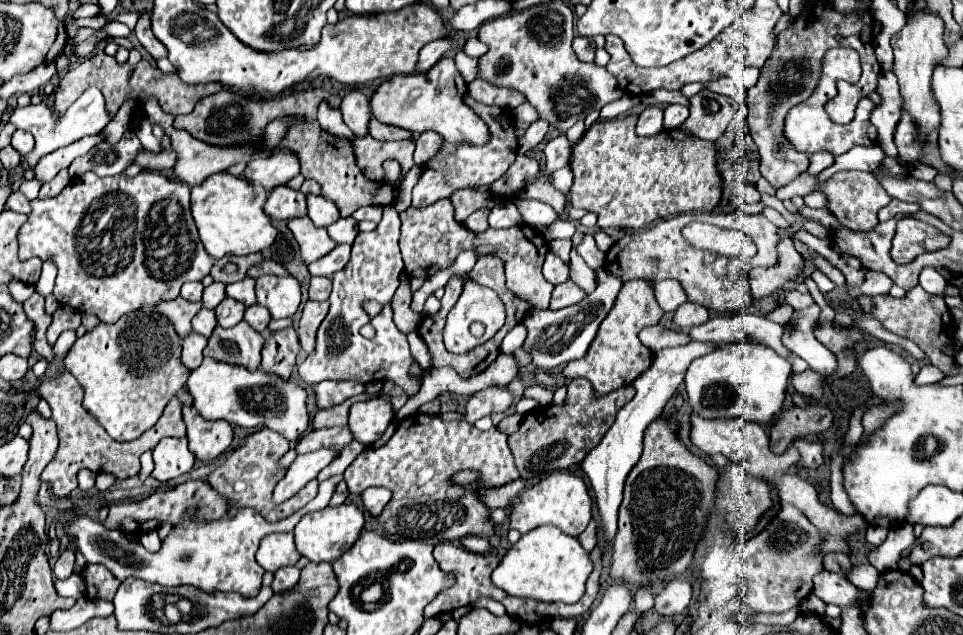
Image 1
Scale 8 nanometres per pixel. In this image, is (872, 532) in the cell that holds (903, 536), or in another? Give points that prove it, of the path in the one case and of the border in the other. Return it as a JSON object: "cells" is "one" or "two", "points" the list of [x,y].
{"cells":"two","points":[[873,548],[881,546],[881,544],[885,542],[886,537],[888,537],[888,529]]}

